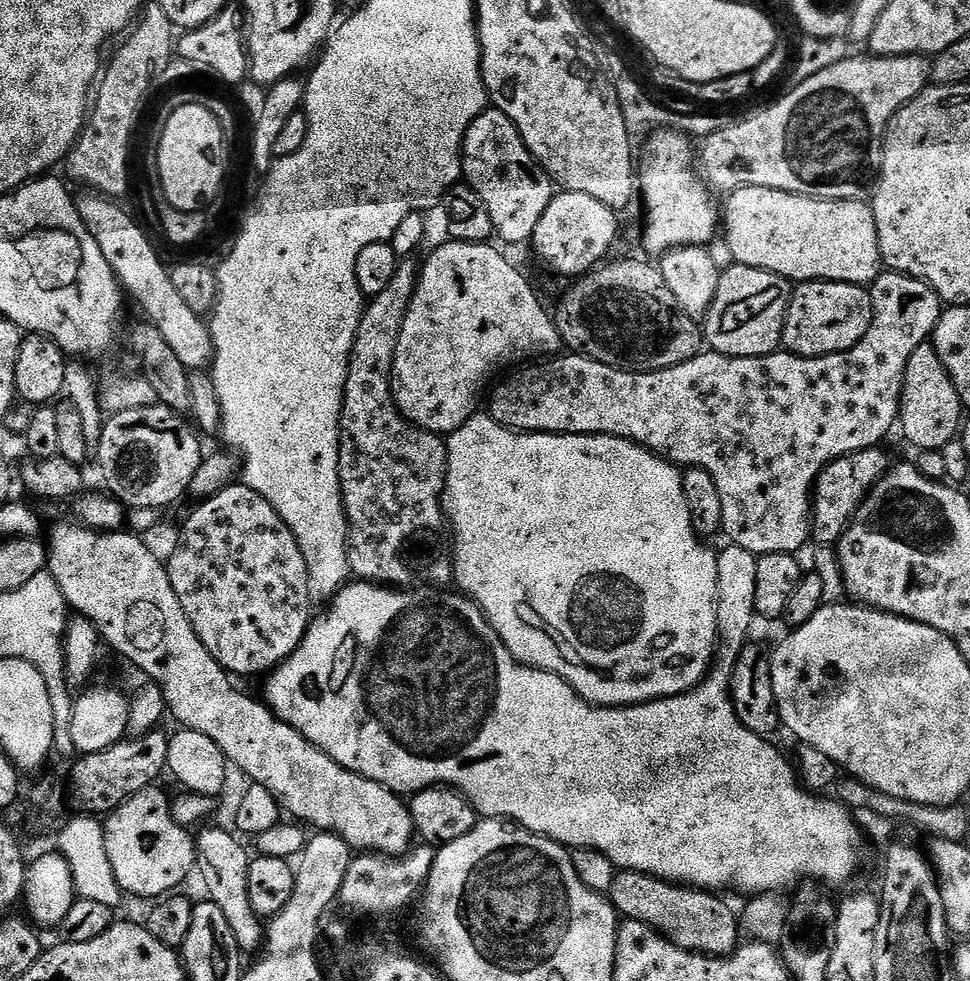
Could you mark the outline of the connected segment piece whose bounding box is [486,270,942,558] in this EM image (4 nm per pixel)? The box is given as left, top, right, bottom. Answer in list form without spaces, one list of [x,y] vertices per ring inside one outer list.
[[[891,270],[881,271],[880,275],[870,285],[872,294],[872,321],[870,330],[850,350],[830,354],[829,356],[796,356],[787,350],[771,352],[769,356],[724,356],[721,352],[711,350],[701,351],[692,360],[682,362],[673,368],[663,368],[657,372],[637,372],[627,368],[606,366],[602,362],[592,360],[588,356],[575,354],[560,354],[555,358],[545,359],[543,362],[532,362],[527,366],[515,369],[513,376],[508,376],[496,389],[491,389],[487,397],[487,415],[492,417],[503,428],[511,428],[518,432],[558,432],[569,436],[617,436],[623,440],[631,440],[649,452],[663,456],[665,460],[689,468],[701,468],[714,478],[714,486],[718,486],[718,494],[722,498],[722,532],[729,536],[731,543],[737,548],[745,548],[755,554],[757,558],[766,554],[799,553],[804,543],[809,543],[812,534],[812,489],[818,474],[830,462],[843,456],[851,456],[853,452],[861,452],[863,448],[877,447],[888,436],[891,428],[895,429],[900,415],[900,395],[904,385],[904,371],[906,362],[910,362],[910,354],[918,350],[918,346],[929,343],[936,324],[940,321],[942,301],[940,296],[925,280],[908,276],[904,272]]]

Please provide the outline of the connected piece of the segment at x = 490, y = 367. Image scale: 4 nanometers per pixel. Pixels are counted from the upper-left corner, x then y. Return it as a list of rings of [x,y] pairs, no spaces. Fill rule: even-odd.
[[[488,242],[447,243],[434,249],[424,268],[422,264],[419,269],[416,289],[392,363],[392,399],[396,401],[397,410],[411,424],[437,434],[450,434],[458,430],[474,415],[480,395],[482,400],[489,387],[488,379],[503,364],[512,363],[512,366],[516,366],[533,358],[548,358],[562,348],[555,319],[549,309],[548,312],[544,309],[543,302],[536,297],[523,271],[510,266],[497,251],[491,249]]]

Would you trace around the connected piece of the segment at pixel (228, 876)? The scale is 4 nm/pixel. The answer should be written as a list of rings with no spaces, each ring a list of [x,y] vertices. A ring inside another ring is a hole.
[[[201,827],[200,836],[195,837],[198,857],[198,876],[204,879],[204,888],[208,891],[207,899],[226,914],[226,922],[230,922],[230,930],[236,936],[236,944],[241,953],[248,954],[261,947],[262,920],[252,912],[250,898],[246,894],[246,874],[250,853],[235,840],[237,837],[224,828]]]

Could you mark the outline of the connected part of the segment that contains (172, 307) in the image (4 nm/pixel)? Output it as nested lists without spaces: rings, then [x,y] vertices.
[[[84,194],[88,196],[79,197],[78,207],[80,217],[84,225],[90,230],[90,234],[94,238],[94,242],[98,242],[98,250],[102,250],[102,258],[106,258],[106,262],[110,266],[110,270],[114,270],[120,287],[129,297],[136,299],[136,304],[145,312],[147,323],[152,324],[158,330],[158,334],[162,334],[162,338],[170,346],[170,350],[174,350],[178,362],[182,362],[182,366],[186,366],[189,370],[204,370],[211,365],[214,359],[212,351],[212,332],[206,323],[205,317],[199,316],[194,310],[190,310],[190,306],[186,306],[186,302],[182,299],[182,294],[178,294],[178,290],[174,287],[172,274],[169,265],[164,265],[160,261],[160,256],[156,253],[154,245],[148,241],[148,236],[142,229],[136,225],[136,220],[124,208],[119,208],[115,199],[99,194]]]

